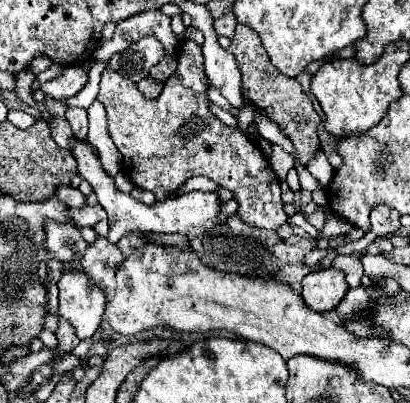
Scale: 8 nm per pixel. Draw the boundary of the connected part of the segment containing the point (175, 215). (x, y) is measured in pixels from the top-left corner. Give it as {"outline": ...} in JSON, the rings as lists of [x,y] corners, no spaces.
{"outline":[[[70,138],[70,152],[78,162],[80,178],[92,186],[94,194],[98,196],[100,206],[108,214],[110,232],[106,238],[110,242],[118,242],[118,238],[124,232],[134,230],[134,228],[140,232],[156,232],[156,234],[158,232],[178,232],[188,238],[188,242],[190,242],[192,250],[196,252],[196,256],[200,258],[200,262],[204,262],[206,266],[212,266],[214,270],[216,270],[216,266],[226,266],[226,272],[232,272],[236,276],[246,276],[246,278],[256,278],[256,276],[272,278],[274,276],[276,256],[270,254],[266,246],[262,246],[254,238],[232,234],[230,226],[226,226],[226,222],[222,222],[222,224],[216,222],[216,218],[224,206],[224,200],[216,192],[188,192],[188,194],[146,206],[146,204],[130,198],[130,194],[124,194],[116,188],[114,178],[102,168],[98,154],[94,152],[94,148],[88,142]]]}

